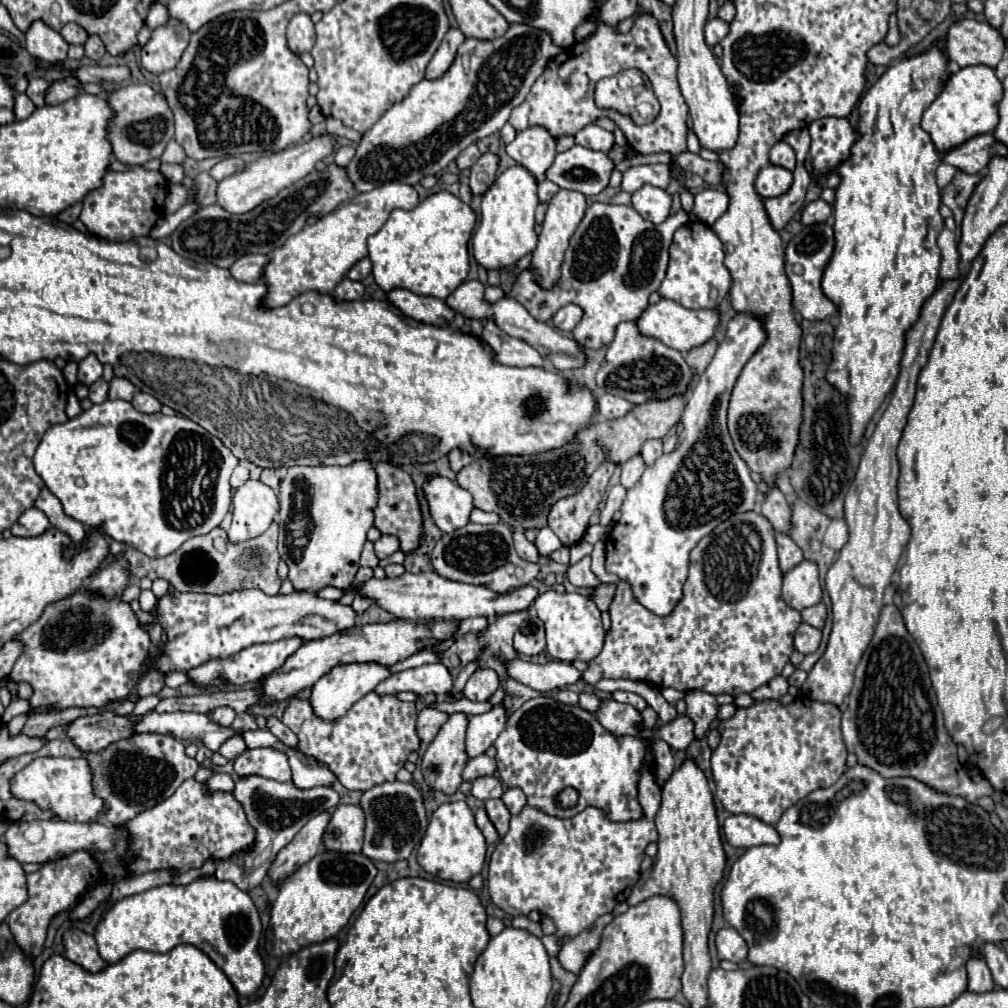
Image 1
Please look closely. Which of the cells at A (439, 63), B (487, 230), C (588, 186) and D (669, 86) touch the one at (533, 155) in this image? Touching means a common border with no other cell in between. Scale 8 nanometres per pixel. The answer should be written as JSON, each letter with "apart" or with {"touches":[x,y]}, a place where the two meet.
{"A":"apart","B":{"touches":[530,172]},"C":{"touches":[549,166]},"D":{"touches":[540,126]}}

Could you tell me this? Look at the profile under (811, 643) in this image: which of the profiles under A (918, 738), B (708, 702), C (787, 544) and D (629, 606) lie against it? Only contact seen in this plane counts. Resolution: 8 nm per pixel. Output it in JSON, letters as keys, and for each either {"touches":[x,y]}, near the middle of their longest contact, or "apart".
{"A":"apart","B":"apart","C":"apart","D":{"touches":[794,635]}}

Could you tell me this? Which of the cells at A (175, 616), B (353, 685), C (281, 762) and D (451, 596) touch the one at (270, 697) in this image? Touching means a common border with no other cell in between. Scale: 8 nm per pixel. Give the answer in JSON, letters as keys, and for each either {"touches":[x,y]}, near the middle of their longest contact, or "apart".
{"A":{"touches":[331,634]},"B":{"touches":[344,665]},"C":"apart","D":{"touches":[437,620]}}

